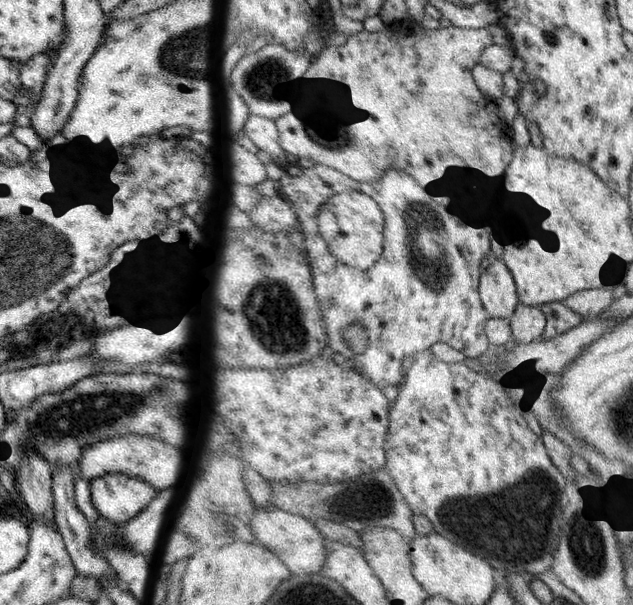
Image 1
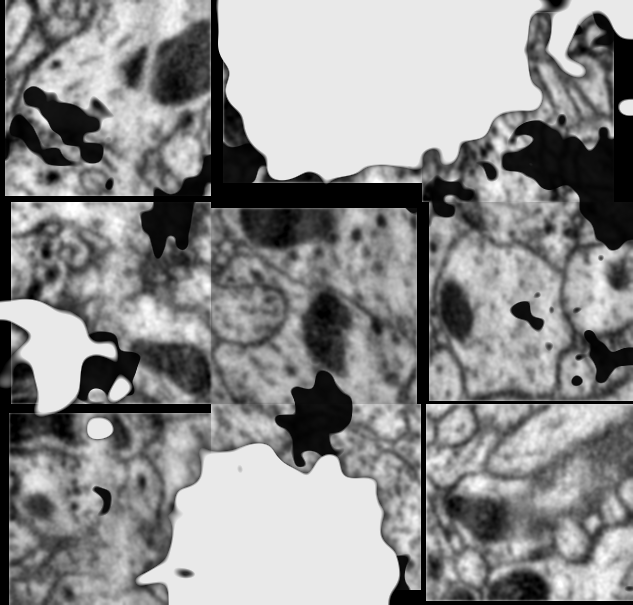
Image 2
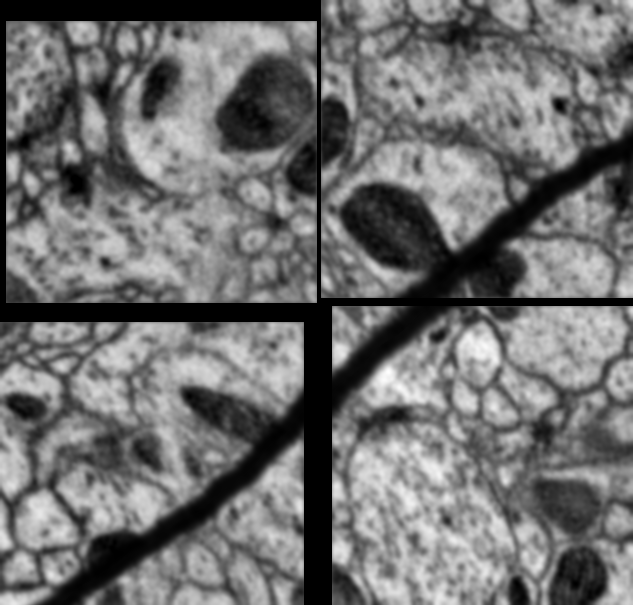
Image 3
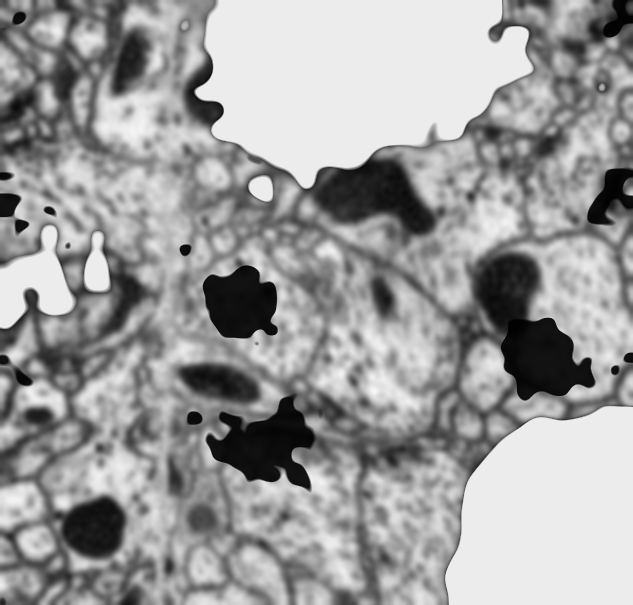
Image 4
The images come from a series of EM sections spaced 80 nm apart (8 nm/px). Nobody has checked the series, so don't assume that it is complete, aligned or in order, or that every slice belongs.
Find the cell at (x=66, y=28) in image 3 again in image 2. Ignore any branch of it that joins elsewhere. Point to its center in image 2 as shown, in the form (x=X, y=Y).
(x=13, y=27)

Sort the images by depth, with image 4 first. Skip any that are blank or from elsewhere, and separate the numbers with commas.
4, 3, 2, 1

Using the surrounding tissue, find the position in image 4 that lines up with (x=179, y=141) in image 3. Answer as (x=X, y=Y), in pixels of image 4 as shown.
(x=138, y=120)

